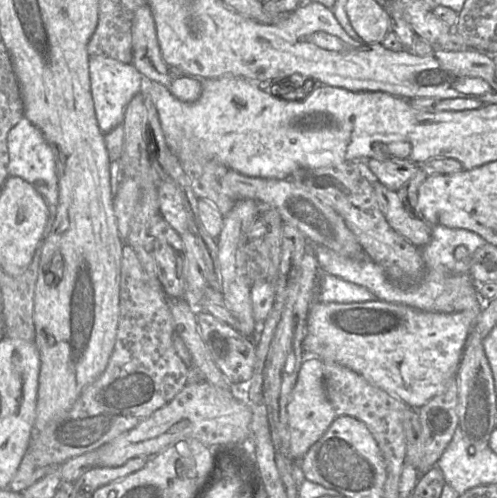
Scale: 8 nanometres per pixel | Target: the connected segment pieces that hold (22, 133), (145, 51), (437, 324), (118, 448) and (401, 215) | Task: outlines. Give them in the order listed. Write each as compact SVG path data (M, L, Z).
M25 116L9 131L7 147L9 153L8 174L20 177L31 184L42 195L48 206L49 219L43 231L44 239L51 231L59 200L58 176L54 152L41 131Z
M146 3L136 12L132 23L132 64L146 82L157 82L168 88L169 66L163 60L152 11Z
M382 300L358 303L314 301L308 312L303 351L307 357L316 357L321 361L331 361L349 368L408 407L419 409L442 393L452 378L457 378L463 350L475 318L475 313L469 310L453 313L428 312Z
M204 381L187 383L165 406L153 412L133 429L96 449L97 466L118 467L131 458L149 458L186 438L196 439L212 449L238 443L254 457L251 420L252 412L249 406L236 399L231 391L219 389Z
M378 181L372 185L379 208L389 226L418 249L424 247L431 239L431 225L408 211L396 191Z

